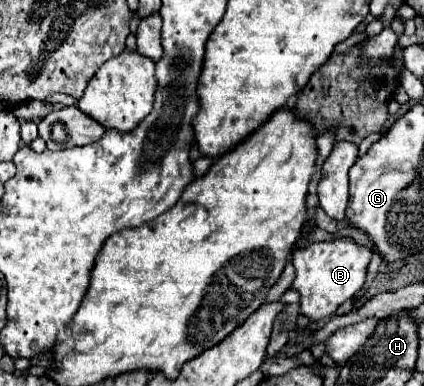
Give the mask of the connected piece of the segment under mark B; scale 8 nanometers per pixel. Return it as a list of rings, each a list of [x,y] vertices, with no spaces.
[[[338,238],[334,242],[316,242],[292,252],[292,264],[296,268],[296,278],[292,288],[300,294],[300,314],[310,320],[322,320],[332,316],[338,306],[354,298],[364,286],[366,268],[370,264],[372,250],[358,246],[348,238]]]

